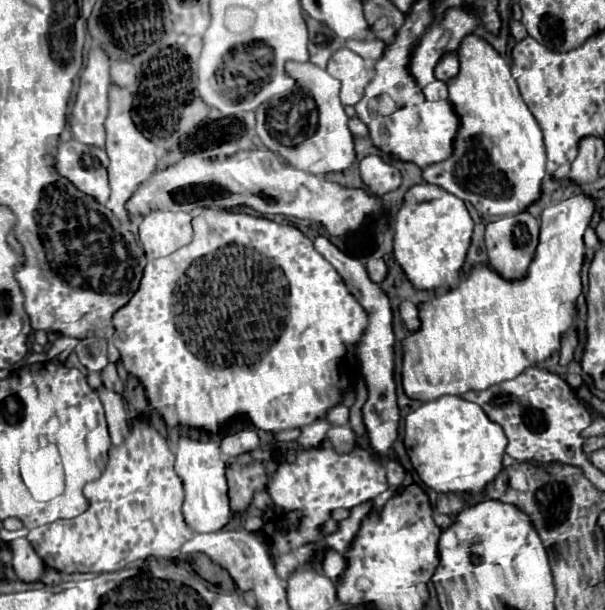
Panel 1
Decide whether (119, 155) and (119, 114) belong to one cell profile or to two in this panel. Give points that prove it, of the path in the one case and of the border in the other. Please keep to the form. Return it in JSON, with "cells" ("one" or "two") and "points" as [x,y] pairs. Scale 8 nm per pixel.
{"cells":"one","points":[[121,135]]}

